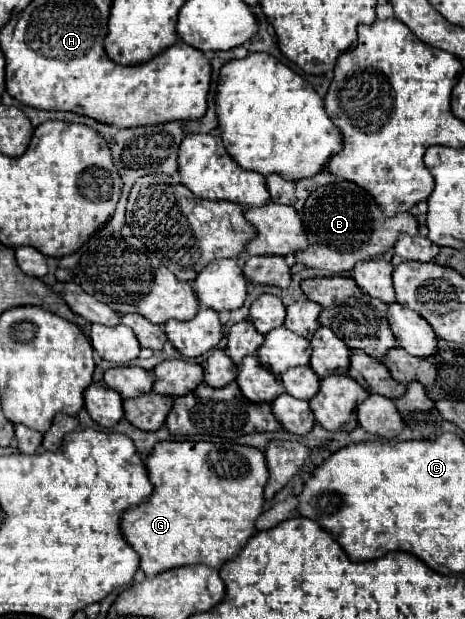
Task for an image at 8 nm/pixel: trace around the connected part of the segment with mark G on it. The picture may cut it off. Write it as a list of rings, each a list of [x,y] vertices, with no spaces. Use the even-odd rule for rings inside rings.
[[[160,441],[154,445],[152,453],[146,457],[146,471],[150,477],[150,483],[154,485],[152,495],[144,501],[138,503],[130,509],[126,509],[126,513],[120,519],[120,531],[124,535],[124,539],[128,541],[128,545],[132,549],[136,549],[136,553],[140,555],[140,569],[146,575],[158,575],[162,571],[168,571],[172,567],[180,567],[180,565],[198,565],[198,563],[206,563],[208,567],[218,569],[224,561],[230,561],[234,555],[238,555],[238,551],[248,543],[248,539],[256,533],[254,529],[254,521],[258,519],[258,515],[262,513],[262,505],[264,505],[264,485],[268,481],[268,469],[266,469],[266,459],[264,453],[252,447],[244,447],[244,445],[236,445],[236,443],[194,443],[194,441]]]

